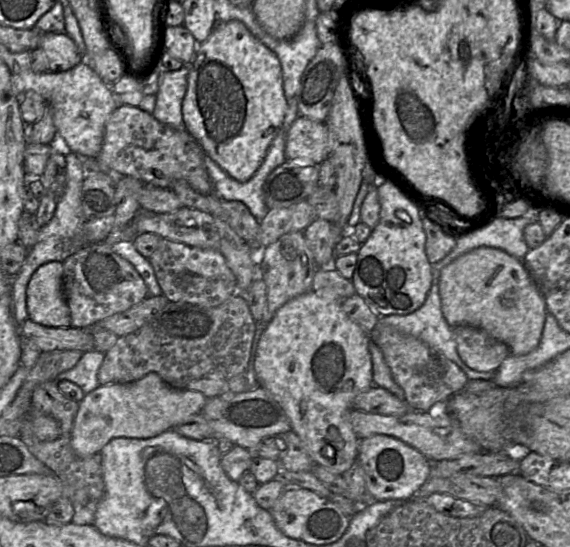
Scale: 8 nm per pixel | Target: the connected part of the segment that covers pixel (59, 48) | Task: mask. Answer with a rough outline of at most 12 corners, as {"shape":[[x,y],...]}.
{"shape":[[65,32],[42,34],[38,47],[49,72],[64,72],[82,62]]}

